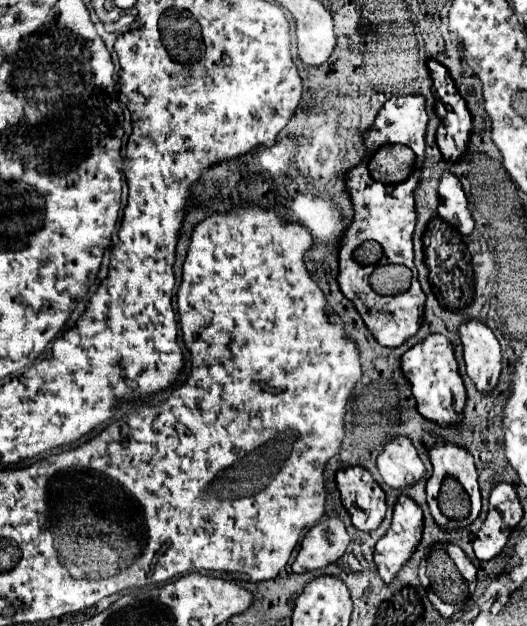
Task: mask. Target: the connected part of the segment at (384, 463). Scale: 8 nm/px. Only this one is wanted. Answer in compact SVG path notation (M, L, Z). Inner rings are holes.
M392 438L378 456L378 472L394 490L406 490L424 476L424 464L410 438Z

